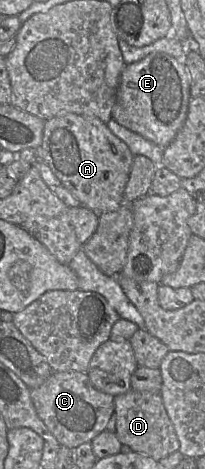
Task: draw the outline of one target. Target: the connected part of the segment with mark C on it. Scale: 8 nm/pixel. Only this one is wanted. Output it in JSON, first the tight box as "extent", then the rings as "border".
{"extent":[30,372,114,449],"border":[[[52,372],[39,387],[30,390],[30,397],[38,417],[58,442],[70,449],[91,442],[106,430],[114,413],[114,396],[97,390],[86,372]]]}

